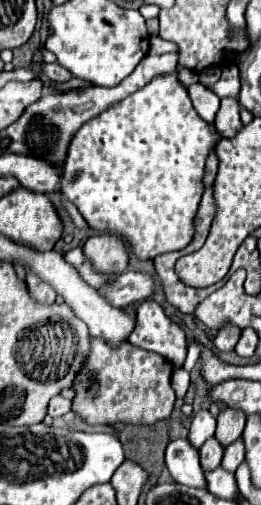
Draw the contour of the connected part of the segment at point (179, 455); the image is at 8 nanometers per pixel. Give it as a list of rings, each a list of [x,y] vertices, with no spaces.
[[[187,439],[169,441],[165,451],[165,465],[175,483],[207,489],[207,481],[199,465],[199,451],[193,449]]]

